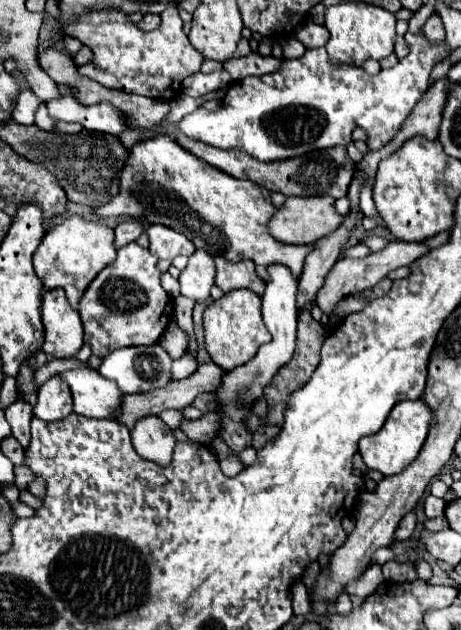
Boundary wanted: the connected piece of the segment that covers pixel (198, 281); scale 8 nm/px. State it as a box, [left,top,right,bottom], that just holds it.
[179,249,215,303]

